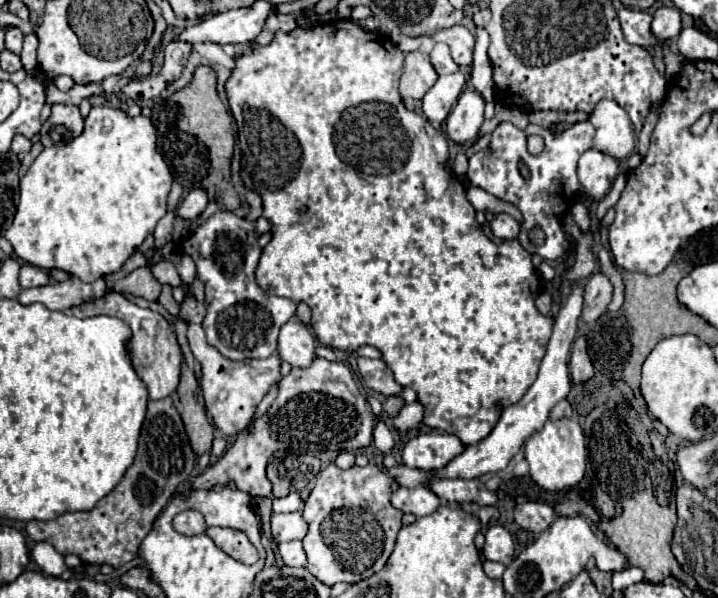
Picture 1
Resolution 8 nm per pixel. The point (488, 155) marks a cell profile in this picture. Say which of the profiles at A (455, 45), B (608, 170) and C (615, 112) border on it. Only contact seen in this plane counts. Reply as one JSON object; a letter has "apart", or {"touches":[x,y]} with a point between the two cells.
{"A":"apart","B":{"touches":[576,168]},"C":{"touches":[594,131]}}

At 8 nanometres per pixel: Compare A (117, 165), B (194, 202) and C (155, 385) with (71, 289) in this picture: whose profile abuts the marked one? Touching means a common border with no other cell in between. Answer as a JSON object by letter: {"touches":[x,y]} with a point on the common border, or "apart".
{"A":{"touches":[86,282]},"B":"apart","C":{"touches":[87,301]}}

